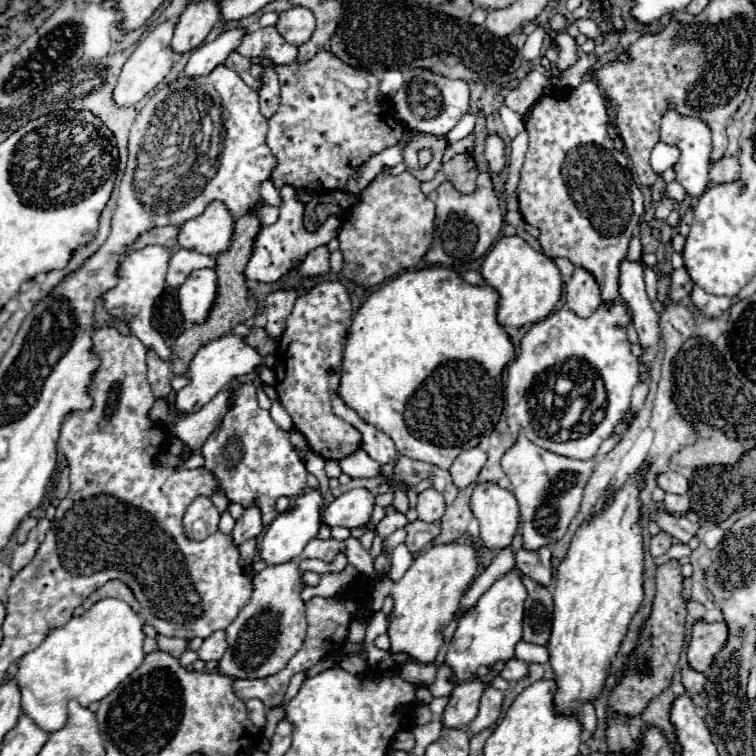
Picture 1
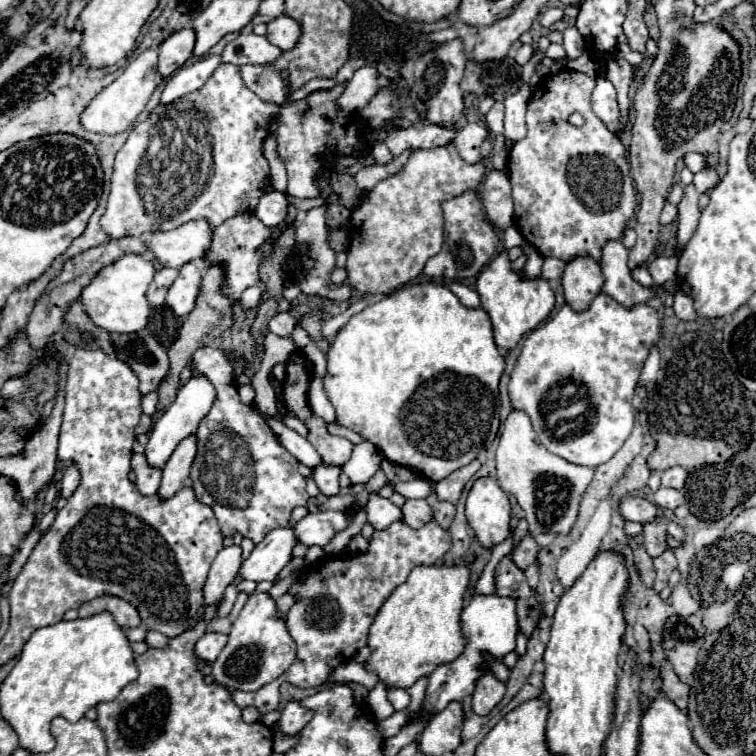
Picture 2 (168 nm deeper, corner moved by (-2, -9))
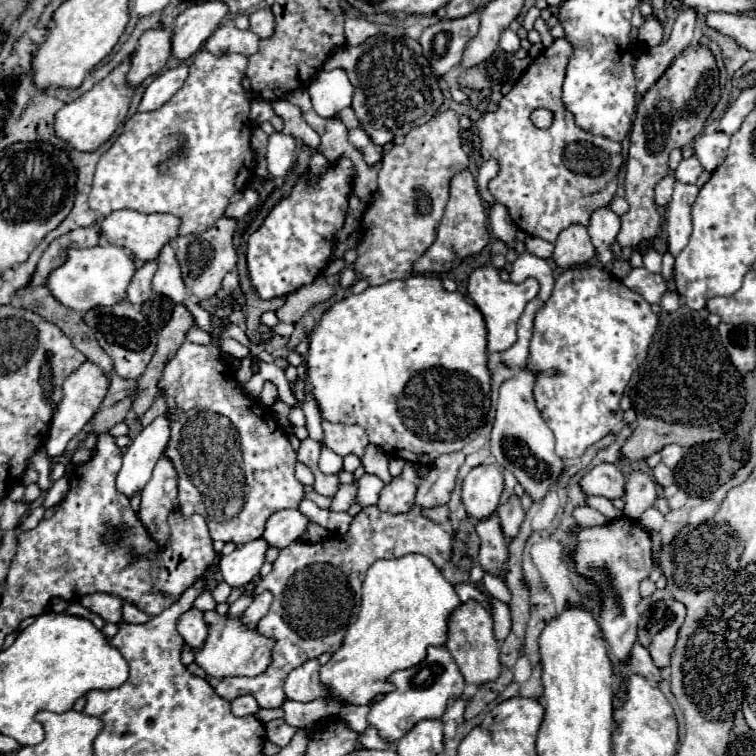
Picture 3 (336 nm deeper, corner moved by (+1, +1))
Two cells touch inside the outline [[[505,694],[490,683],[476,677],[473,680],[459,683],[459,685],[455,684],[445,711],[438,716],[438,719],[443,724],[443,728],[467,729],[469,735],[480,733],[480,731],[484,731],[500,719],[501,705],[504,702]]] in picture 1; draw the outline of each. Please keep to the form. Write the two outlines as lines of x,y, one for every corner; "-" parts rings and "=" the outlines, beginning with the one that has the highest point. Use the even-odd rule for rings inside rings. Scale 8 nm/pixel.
476,677
455,684
445,711
438,716
443,728
467,729
477,715
481,695
487,684
=
490,683
487,684
481,695
477,715
467,728
469,735
480,733
480,731
484,731
498,722
500,713
502,713
501,705
504,702
505,694

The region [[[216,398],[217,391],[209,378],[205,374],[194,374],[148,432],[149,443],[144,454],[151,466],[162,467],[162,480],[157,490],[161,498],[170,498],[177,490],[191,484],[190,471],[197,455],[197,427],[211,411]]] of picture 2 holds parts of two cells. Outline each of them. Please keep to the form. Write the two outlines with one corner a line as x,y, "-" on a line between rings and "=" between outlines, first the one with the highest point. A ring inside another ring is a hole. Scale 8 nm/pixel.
194,374
187,380
187,383
179,389
177,397
164,414
154,423
152,430
148,432
149,443
145,448
145,457
151,466
162,467
169,460
179,442
182,442
196,433
199,424
207,417
211,407
217,398
217,391
213,383
205,374
=
197,433
187,436
179,442
169,460
162,466
162,480
159,485
159,496
170,498
183,486
190,485
190,471
197,455

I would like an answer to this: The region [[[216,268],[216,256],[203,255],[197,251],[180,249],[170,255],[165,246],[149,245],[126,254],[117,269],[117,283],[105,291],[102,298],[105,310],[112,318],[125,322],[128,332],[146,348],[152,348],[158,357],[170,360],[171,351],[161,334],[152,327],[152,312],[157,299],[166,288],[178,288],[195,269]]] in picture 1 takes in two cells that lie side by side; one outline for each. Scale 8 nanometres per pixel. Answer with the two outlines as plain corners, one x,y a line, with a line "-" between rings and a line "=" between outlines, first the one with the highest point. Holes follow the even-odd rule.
161,245
145,246
126,254
117,269
116,285
100,296
107,313
112,318
125,322
128,332
137,337
146,348
155,350
163,360
170,360
171,351
161,334
152,327
151,320
154,305
166,289
165,278
170,256
166,247
=
180,249
169,258
165,278
166,288
178,288
195,269
216,268
216,256
203,255
197,251

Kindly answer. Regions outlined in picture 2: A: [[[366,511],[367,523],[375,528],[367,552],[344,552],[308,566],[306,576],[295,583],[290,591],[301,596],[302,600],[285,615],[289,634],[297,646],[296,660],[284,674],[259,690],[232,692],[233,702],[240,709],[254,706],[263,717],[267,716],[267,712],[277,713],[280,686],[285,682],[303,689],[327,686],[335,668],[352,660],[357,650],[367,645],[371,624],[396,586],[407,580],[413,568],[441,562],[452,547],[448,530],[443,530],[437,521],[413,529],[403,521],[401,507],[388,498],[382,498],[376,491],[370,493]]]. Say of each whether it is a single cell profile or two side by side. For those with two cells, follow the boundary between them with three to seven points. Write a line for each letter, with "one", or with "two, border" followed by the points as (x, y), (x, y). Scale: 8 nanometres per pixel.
A: two, border (402, 521), (395, 521), (385, 529), (375, 530)

